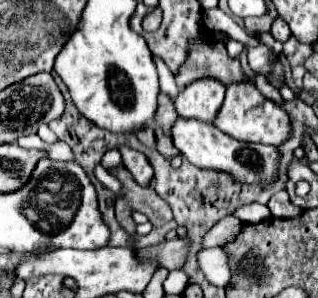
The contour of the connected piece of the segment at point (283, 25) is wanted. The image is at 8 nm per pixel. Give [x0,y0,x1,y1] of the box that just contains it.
[270,17,290,43]

